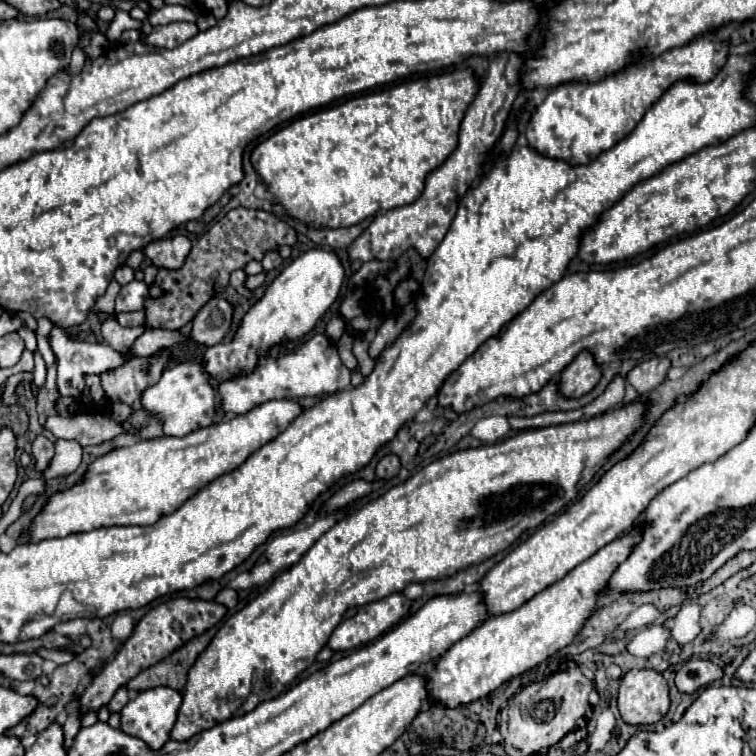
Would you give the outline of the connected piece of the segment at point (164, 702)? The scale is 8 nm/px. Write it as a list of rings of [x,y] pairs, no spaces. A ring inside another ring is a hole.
[[[157,686],[157,688],[149,688],[139,692],[137,696],[133,696],[127,706],[121,710],[121,730],[141,738],[143,742],[147,742],[153,750],[159,750],[159,746],[163,746],[169,740],[171,728],[177,720],[177,710],[181,706],[181,694],[173,688],[167,686]]]

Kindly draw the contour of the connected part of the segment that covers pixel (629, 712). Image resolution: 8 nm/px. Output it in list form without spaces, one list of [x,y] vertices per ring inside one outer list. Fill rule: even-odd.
[[[629,670],[621,678],[617,708],[627,724],[655,724],[669,710],[669,688],[655,670]]]

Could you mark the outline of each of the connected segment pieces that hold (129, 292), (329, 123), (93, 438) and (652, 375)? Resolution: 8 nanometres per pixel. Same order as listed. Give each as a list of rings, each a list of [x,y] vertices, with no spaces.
[[[133,280],[129,284],[125,284],[115,300],[115,312],[135,312],[141,310],[149,292],[147,292],[147,284],[143,280]]]
[[[455,70],[431,78],[409,80],[381,92],[355,96],[335,104],[335,108],[313,112],[277,130],[255,146],[249,160],[267,190],[295,220],[313,228],[355,226],[379,210],[405,206],[419,198],[425,176],[443,164],[455,150],[459,124],[477,90],[479,82],[471,70]]]
[[[79,412],[75,416],[49,416],[43,424],[55,438],[77,440],[81,446],[101,444],[123,434],[121,424],[99,412]]]
[[[651,358],[645,362],[639,362],[633,370],[629,370],[627,374],[627,382],[639,392],[639,394],[647,394],[651,390],[655,390],[665,378],[667,372],[671,368],[671,362],[667,358]]]

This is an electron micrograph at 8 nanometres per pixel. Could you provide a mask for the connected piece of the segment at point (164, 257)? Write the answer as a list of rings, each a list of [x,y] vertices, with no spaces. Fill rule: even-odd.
[[[171,236],[171,238],[153,240],[143,248],[145,256],[151,258],[151,262],[157,268],[163,266],[169,270],[177,270],[179,266],[183,266],[189,250],[191,250],[191,242],[185,236]]]

